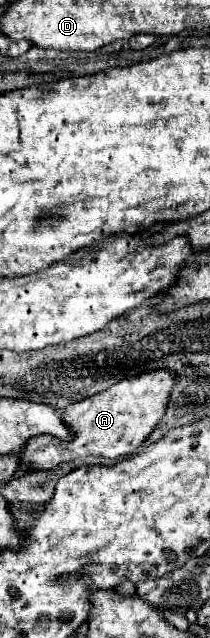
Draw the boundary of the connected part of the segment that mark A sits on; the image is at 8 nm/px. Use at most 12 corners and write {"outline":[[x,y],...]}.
{"outline":[[163,369],[125,377],[63,409],[71,441],[41,435],[17,453],[49,471],[131,455],[175,385]]}

